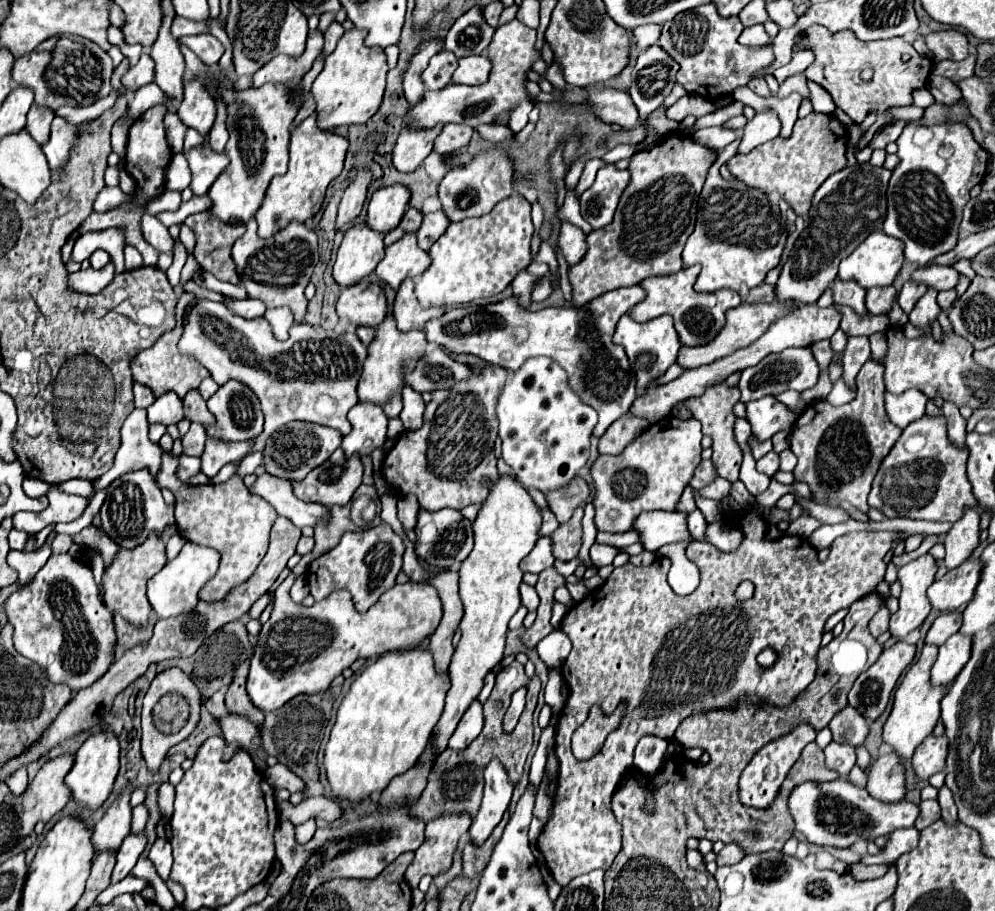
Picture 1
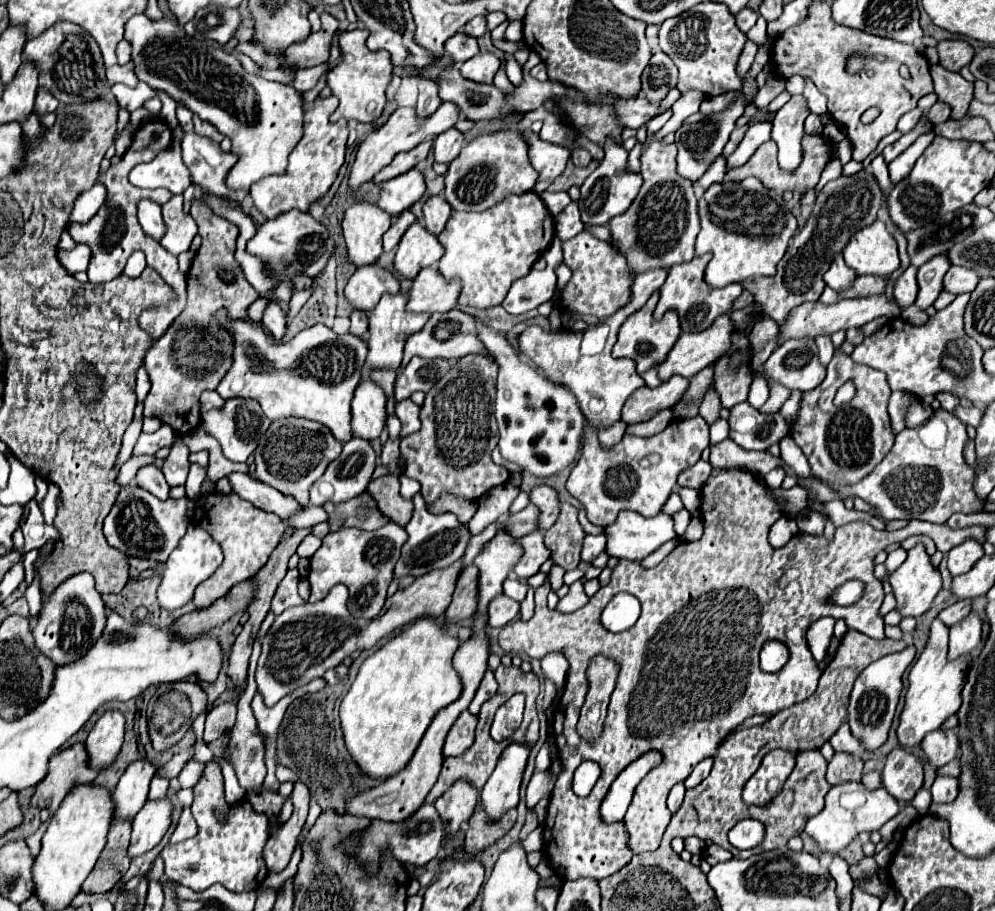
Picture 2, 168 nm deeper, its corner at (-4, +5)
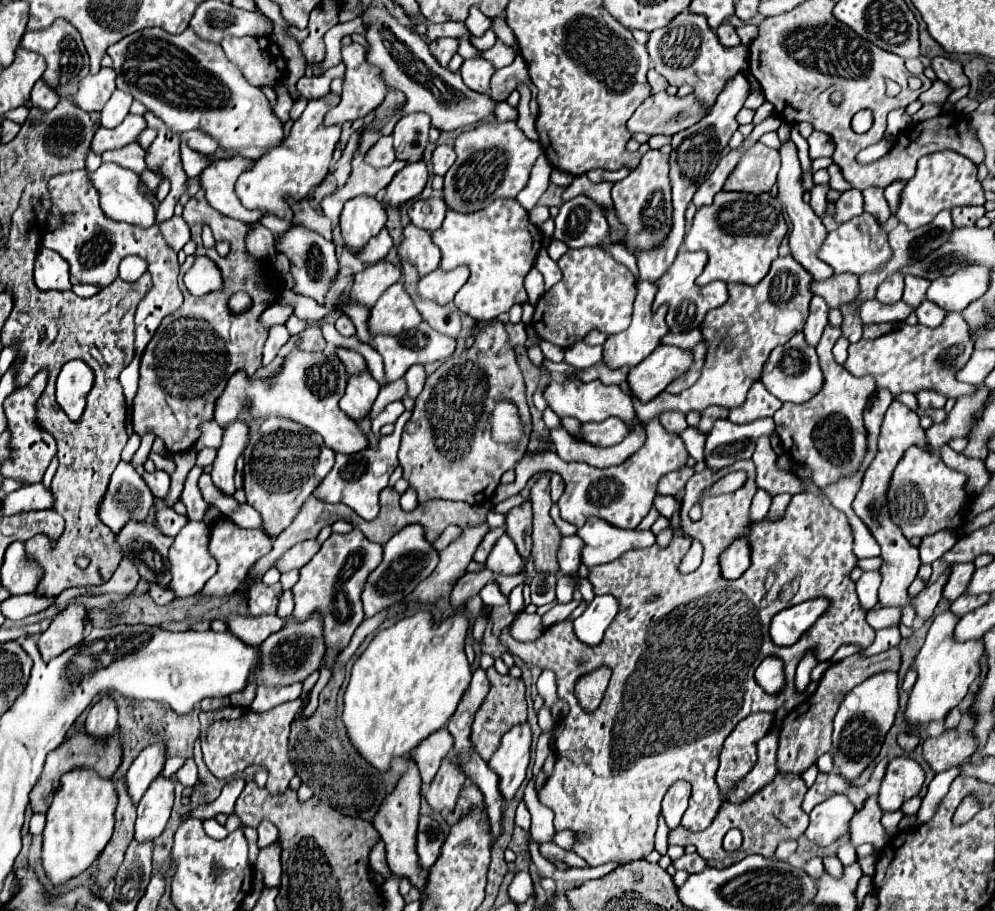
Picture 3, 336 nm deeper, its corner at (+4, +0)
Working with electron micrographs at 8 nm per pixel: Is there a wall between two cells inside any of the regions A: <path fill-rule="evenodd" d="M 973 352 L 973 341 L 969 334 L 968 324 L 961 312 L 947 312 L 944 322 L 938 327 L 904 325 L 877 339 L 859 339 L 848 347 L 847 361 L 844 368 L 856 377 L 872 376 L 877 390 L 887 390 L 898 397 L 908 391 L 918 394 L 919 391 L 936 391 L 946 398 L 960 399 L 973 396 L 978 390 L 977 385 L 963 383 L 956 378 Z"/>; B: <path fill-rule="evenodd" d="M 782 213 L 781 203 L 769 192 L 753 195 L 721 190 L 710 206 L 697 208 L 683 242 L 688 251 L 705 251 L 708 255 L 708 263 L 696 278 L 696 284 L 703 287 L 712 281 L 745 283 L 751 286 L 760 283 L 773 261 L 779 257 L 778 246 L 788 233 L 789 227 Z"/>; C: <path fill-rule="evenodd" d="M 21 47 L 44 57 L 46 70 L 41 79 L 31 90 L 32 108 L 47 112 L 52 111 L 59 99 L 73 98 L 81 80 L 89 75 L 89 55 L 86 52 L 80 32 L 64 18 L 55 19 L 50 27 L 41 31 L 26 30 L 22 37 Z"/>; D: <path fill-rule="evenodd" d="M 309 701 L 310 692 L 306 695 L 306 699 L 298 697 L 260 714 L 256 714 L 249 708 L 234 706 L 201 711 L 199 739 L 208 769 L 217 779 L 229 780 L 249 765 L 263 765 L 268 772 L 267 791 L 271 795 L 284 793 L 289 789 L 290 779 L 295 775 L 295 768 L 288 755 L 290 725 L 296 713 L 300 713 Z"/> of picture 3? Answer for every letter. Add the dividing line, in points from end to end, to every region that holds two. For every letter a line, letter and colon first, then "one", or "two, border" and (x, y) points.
A: one
B: one
C: two, border (41, 77), (51, 88), (61, 98)
D: one

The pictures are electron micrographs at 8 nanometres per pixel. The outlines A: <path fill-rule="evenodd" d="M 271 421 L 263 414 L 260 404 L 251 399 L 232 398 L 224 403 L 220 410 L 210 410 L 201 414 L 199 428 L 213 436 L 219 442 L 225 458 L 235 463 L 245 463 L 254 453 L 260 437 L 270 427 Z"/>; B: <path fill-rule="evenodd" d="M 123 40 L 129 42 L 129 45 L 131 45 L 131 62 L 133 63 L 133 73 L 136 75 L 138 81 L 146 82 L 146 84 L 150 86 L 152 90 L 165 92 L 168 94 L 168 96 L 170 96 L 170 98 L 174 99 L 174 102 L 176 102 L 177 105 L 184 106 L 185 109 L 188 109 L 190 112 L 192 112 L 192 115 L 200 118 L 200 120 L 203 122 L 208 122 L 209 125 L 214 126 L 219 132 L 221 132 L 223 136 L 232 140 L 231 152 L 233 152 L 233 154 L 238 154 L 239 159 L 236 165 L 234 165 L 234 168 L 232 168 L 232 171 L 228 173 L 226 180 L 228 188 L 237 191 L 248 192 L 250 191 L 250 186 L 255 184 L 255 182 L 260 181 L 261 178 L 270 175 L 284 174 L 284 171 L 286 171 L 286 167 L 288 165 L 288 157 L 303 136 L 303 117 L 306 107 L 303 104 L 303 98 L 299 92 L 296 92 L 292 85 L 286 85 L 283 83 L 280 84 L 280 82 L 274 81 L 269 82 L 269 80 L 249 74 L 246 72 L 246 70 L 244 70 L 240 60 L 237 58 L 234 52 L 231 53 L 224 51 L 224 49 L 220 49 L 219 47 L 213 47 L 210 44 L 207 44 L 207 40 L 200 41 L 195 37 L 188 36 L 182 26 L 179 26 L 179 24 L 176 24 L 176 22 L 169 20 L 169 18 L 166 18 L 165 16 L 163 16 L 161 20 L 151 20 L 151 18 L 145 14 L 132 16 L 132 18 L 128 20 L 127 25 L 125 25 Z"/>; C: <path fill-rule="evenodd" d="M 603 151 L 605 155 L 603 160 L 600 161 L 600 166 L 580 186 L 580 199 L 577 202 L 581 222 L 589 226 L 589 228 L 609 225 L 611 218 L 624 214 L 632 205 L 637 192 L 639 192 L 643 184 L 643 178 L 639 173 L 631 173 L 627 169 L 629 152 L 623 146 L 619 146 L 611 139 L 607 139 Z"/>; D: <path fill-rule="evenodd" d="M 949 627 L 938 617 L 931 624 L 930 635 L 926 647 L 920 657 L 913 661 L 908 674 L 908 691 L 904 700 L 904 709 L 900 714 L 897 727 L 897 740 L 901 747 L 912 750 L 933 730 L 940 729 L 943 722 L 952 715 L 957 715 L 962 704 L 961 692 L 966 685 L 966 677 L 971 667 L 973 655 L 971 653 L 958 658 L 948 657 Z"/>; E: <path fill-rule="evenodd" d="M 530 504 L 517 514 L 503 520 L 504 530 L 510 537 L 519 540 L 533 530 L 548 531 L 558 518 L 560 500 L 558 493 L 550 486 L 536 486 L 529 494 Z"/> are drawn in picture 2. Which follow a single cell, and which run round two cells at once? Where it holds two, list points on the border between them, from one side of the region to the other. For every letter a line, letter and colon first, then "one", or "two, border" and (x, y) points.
A: one
B: one
C: one
D: one
E: two, border (530, 503), (534, 504), (539, 512), (536, 518), (536, 527), (538, 529)

